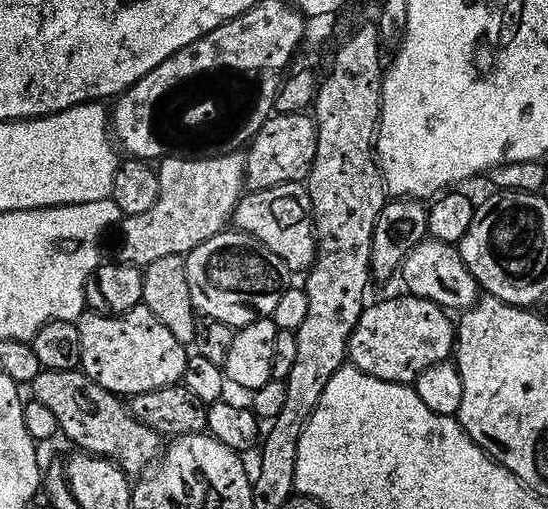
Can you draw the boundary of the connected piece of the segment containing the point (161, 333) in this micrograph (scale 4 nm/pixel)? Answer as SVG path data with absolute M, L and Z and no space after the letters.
M138 306L130 308L124 314L108 314L109 316L89 315L82 315L77 329L81 335L81 350L84 359L86 361L89 359L101 371L102 378L100 377L99 383L102 389L120 394L122 397L141 398L144 397L141 396L144 392L145 395L151 394L160 388L171 388L184 381L190 353L186 345L181 344L179 338L175 338L175 334L171 334L171 330L167 330L167 326L159 322L159 318L155 318L155 314L151 314L149 308Z

